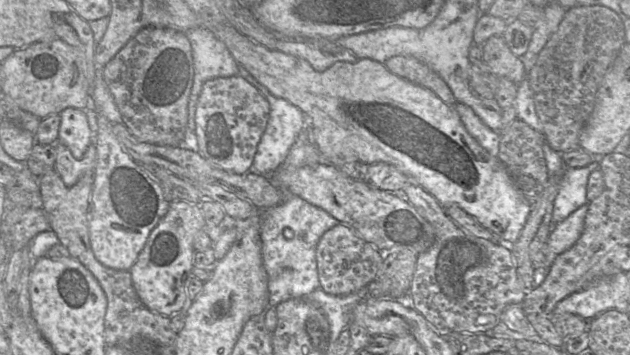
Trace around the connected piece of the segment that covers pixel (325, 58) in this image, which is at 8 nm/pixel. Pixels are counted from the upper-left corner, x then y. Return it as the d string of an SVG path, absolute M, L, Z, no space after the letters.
M279 37L277 50L306 60L316 71L324 72L338 62L355 63L359 59L350 51L329 53L302 41Z

